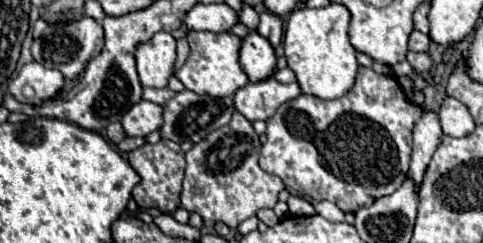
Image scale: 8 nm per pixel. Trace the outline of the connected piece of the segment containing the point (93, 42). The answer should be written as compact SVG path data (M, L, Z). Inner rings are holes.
M82 16L80 20L74 20L74 22L48 24L42 36L32 42L32 56L36 62L44 64L46 68L60 70L66 80L74 80L84 74L84 66L92 56L100 54L102 46L104 46L102 24L90 16Z

